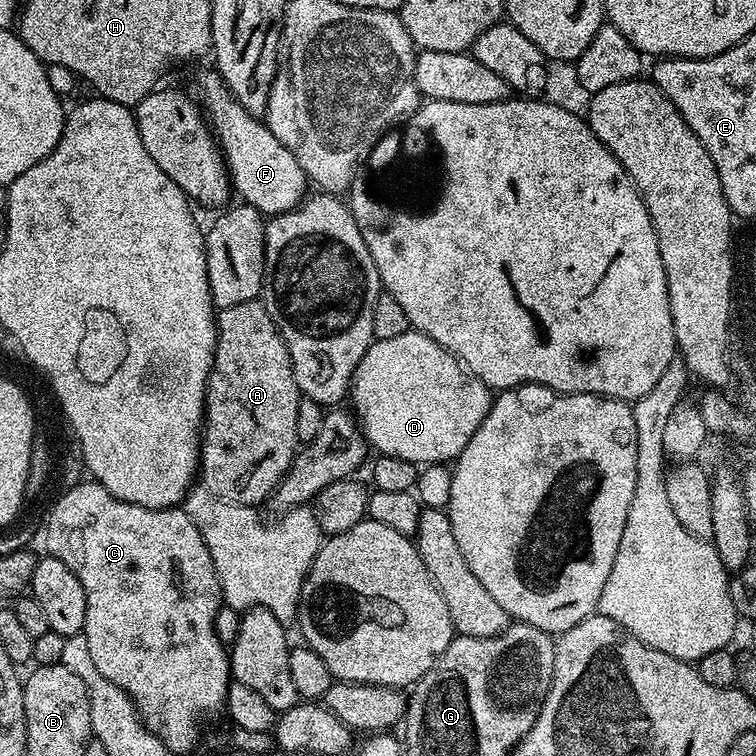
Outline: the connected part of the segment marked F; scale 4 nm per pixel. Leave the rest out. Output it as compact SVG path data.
M209 70L200 80L199 103L210 121L216 143L224 154L228 165L228 175L235 195L241 201L257 208L265 217L280 216L296 208L305 199L310 188L308 175L298 166L298 158L274 138L267 123L259 116L251 116L234 98L234 94L224 84L219 72Z

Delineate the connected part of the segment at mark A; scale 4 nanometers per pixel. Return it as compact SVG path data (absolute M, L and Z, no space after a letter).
M254 299L219 309L216 317L216 362L212 366L212 375L208 377L200 437L198 476L203 487L226 502L253 506L260 506L263 500L265 503L280 485L280 480L288 473L292 459L296 457L296 423L301 399L290 350L266 306L259 299Z

